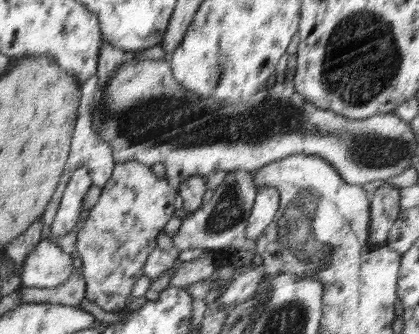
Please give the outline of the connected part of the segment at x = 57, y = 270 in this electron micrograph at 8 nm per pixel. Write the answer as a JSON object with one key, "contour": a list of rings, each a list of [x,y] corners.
{"contour":[[[41,239],[35,251],[27,255],[21,269],[20,283],[27,288],[58,288],[78,270],[78,262],[64,253],[55,242]]]}

